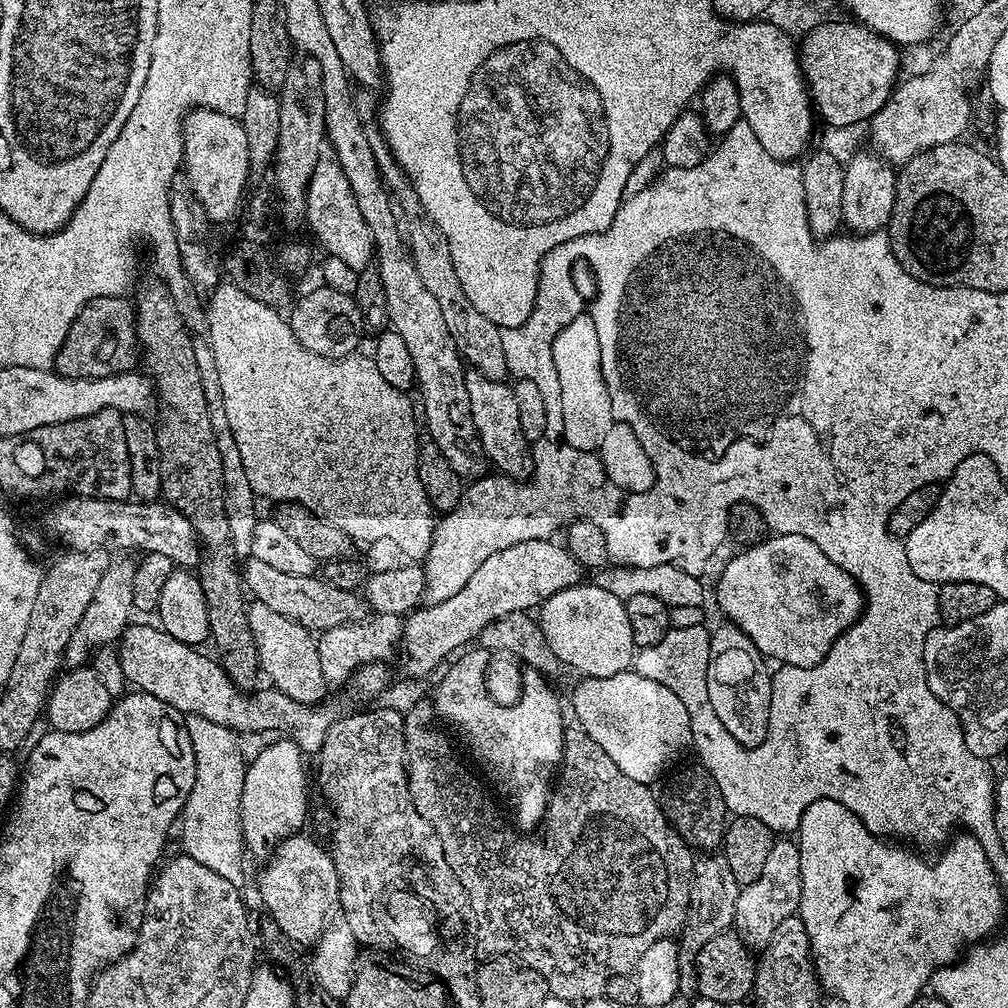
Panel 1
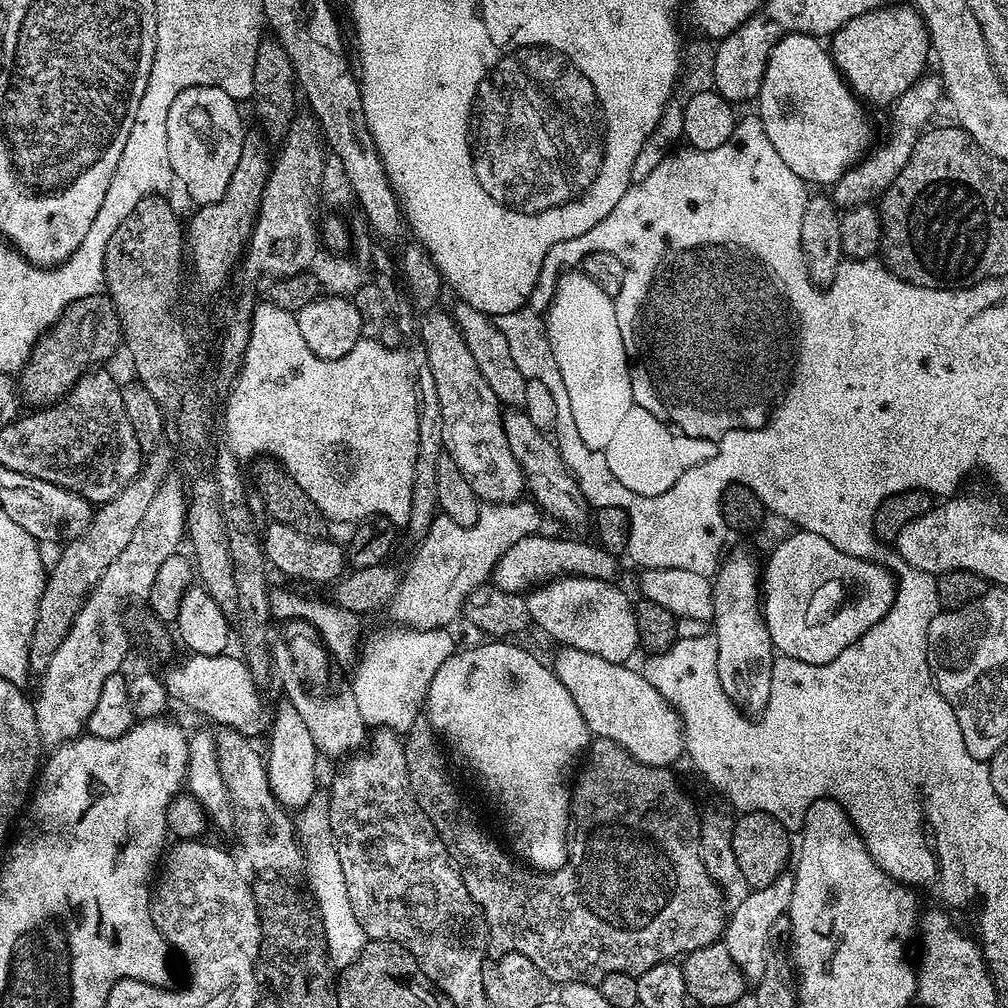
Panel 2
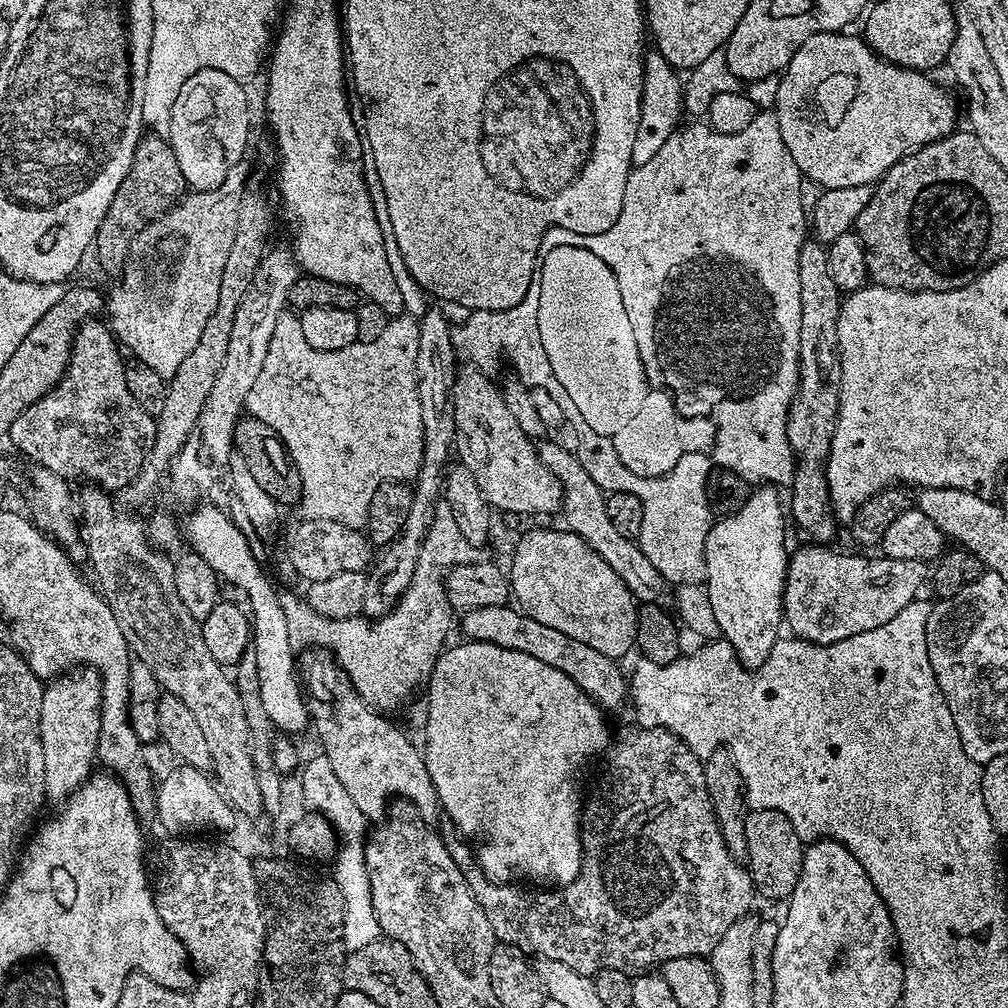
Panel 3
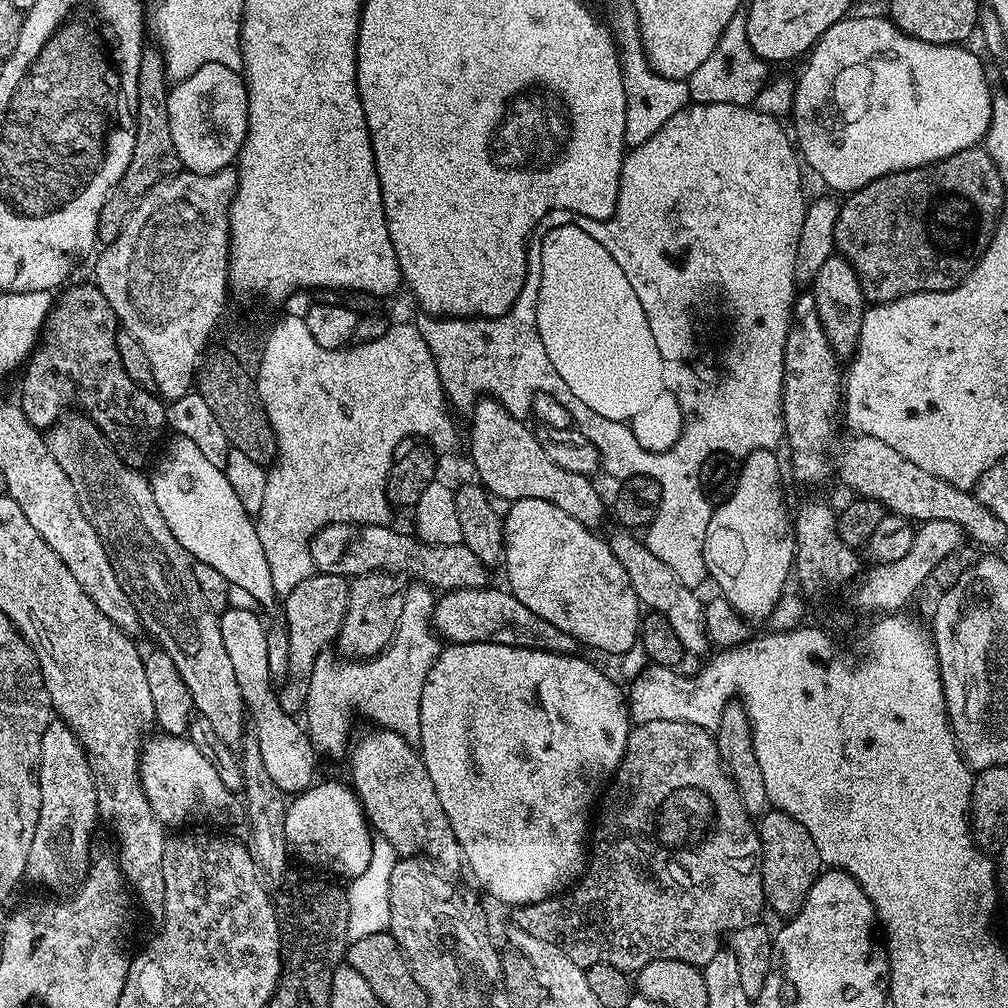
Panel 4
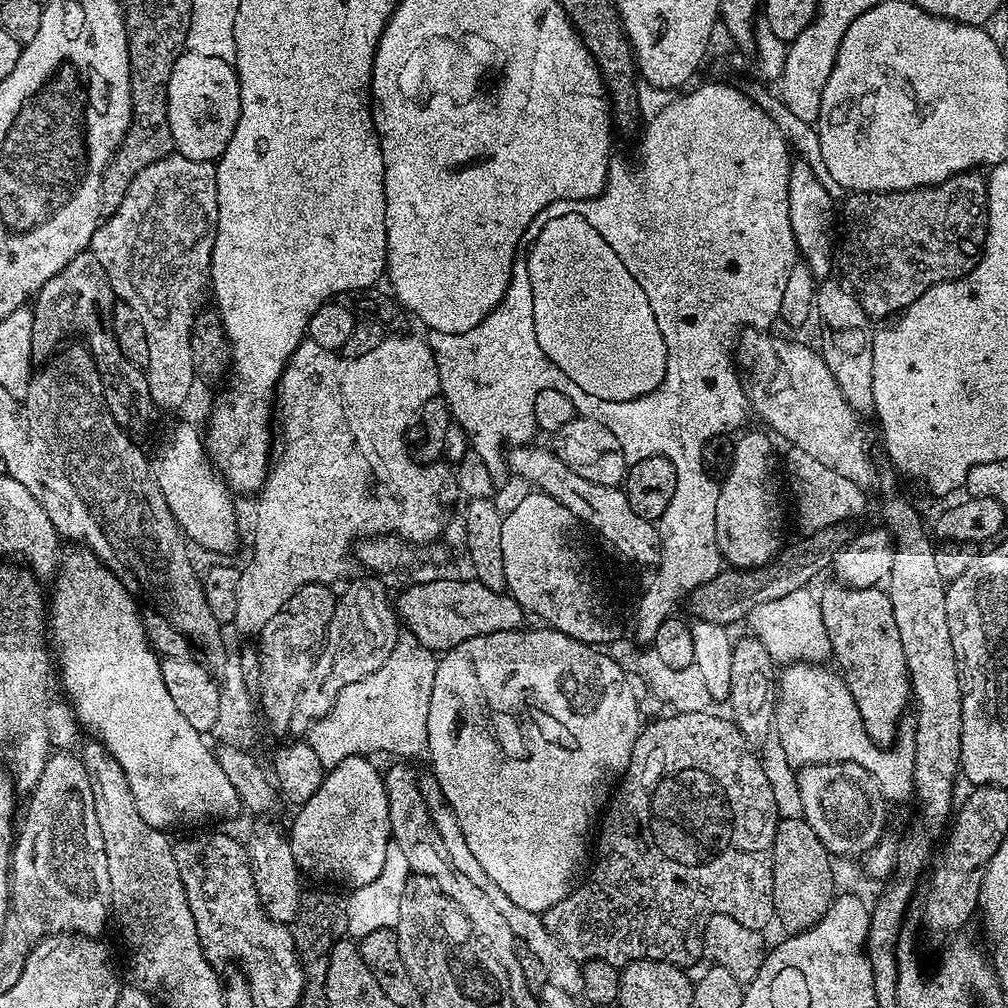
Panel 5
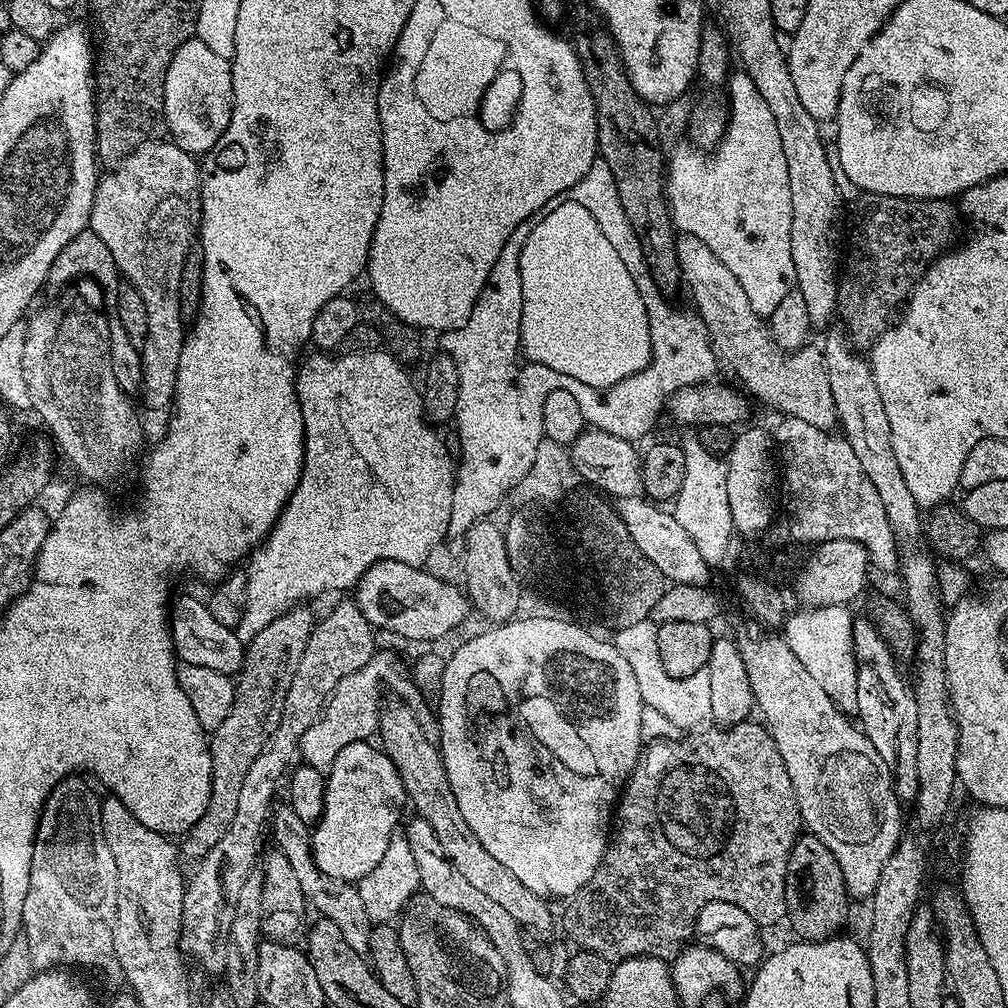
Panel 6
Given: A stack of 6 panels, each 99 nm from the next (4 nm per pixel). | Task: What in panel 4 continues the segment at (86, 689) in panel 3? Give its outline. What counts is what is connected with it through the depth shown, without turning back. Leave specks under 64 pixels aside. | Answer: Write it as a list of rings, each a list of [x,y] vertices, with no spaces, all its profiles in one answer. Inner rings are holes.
[[[56,718],[42,734],[40,751],[40,789],[42,810],[34,842],[30,842],[27,879],[44,888],[75,889],[88,874],[92,831],[98,825],[96,787],[90,774],[84,747],[63,720]]]

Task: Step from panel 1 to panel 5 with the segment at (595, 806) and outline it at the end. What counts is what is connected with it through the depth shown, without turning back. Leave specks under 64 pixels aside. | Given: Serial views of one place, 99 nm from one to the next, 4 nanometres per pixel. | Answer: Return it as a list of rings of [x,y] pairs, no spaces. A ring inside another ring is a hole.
[[[705,710],[702,712],[676,712],[675,714],[668,714],[672,716],[664,716],[661,720],[656,720],[653,724],[645,723],[641,727],[638,738],[634,742],[634,750],[630,754],[630,762],[628,763],[628,769],[620,777],[603,813],[602,819],[598,824],[598,835],[594,840],[594,859],[591,861],[590,867],[587,869],[586,875],[573,887],[566,898],[562,898],[562,902],[558,902],[552,908],[547,908],[542,913],[544,918],[544,928],[552,935],[553,940],[563,946],[566,950],[566,954],[570,954],[577,960],[577,962],[583,962],[586,960],[605,960],[611,964],[617,966],[623,966],[626,964],[632,964],[635,960],[661,960],[667,964],[676,964],[679,968],[685,970],[691,969],[691,964],[696,964],[702,957],[702,925],[707,917],[714,914],[730,914],[730,918],[734,918],[734,922],[742,922],[742,926],[750,926],[750,930],[754,930],[758,933],[765,931],[764,927],[768,923],[773,923],[776,911],[774,910],[774,874],[772,873],[772,847],[774,846],[774,834],[776,833],[776,822],[778,819],[778,813],[776,813],[776,796],[772,793],[772,788],[768,785],[768,780],[764,776],[760,776],[760,764],[752,757],[753,749],[750,747],[748,740],[742,735],[738,726],[732,723],[731,719],[715,716],[712,710]]]

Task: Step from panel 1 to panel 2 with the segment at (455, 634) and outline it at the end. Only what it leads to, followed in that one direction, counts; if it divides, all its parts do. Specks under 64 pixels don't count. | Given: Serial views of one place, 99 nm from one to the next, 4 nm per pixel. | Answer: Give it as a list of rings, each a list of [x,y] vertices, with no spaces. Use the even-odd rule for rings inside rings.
[[[533,534],[522,538],[518,542],[514,542],[514,546],[510,546],[510,550],[506,550],[506,554],[500,556],[496,569],[493,570],[490,577],[491,583],[495,587],[501,588],[503,592],[519,592],[524,594],[539,585],[548,583],[549,580],[559,580],[566,576],[585,576],[586,578],[609,582],[617,579],[615,577],[617,557],[600,547],[599,543],[591,542],[592,544],[587,544],[584,540],[563,540],[560,536],[544,535]]]

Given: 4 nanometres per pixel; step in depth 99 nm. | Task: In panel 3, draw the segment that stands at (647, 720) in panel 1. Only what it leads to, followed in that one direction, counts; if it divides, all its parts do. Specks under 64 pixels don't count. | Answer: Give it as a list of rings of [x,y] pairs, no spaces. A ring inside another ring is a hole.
[[[500,605],[498,607],[479,607],[478,610],[467,612],[462,616],[462,628],[471,641],[485,641],[487,644],[502,646],[504,649],[518,650],[528,653],[532,658],[545,662],[548,666],[562,670],[592,700],[607,711],[620,707],[628,698],[628,680],[624,676],[613,657],[591,649],[589,645],[558,630],[545,626],[542,622],[532,619],[520,612],[517,607]]]

